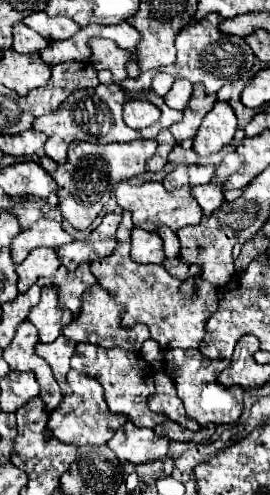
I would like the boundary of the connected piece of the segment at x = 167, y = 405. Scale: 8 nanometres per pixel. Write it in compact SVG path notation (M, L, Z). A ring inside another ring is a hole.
M156 372L154 382L156 382L156 392L148 398L148 408L152 412L168 416L170 420L178 422L180 426L184 426L184 428L188 428L192 432L200 430L198 422L194 422L194 420L190 420L186 416L184 406L182 406L180 398L176 396L176 388L174 388L172 378L166 376L164 372Z

